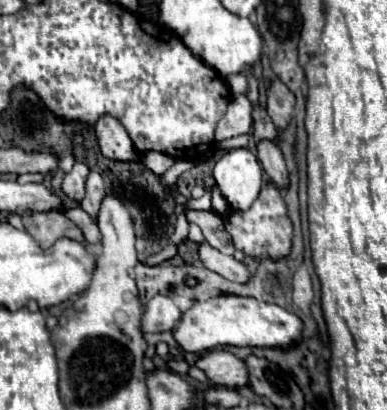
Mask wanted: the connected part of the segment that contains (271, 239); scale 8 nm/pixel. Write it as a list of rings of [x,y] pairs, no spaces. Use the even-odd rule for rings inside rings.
[[[269,182],[265,184],[259,198],[253,202],[253,206],[247,212],[231,212],[227,216],[227,230],[233,236],[235,248],[243,250],[247,256],[261,256],[265,252],[271,258],[281,258],[291,252],[293,226],[287,216],[287,208],[281,198],[281,192]]]

